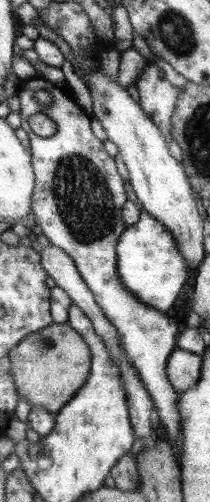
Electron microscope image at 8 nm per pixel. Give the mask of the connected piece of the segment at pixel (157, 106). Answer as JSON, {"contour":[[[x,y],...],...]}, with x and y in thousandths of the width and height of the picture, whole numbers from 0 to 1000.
{"contour":[[[724,122],[676,135],[648,171],[667,213],[776,265],[781,279],[824,279],[810,275],[810,231],[824,229],[819,211],[838,209],[838,197],[852,195],[857,173],[810,171],[771,155],[762,135]]]}

